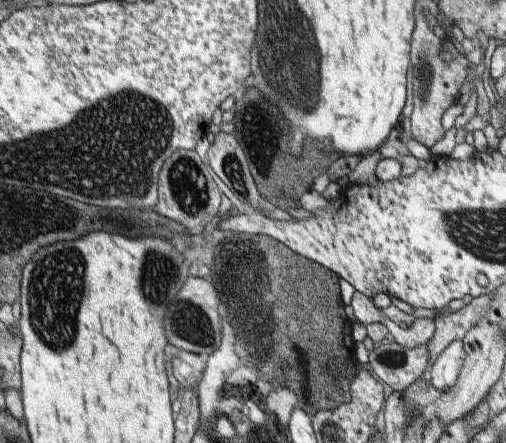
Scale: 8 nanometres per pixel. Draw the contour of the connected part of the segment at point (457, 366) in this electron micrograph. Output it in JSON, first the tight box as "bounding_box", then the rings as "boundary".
{"bounding_box":[431,342,467,390],"boundary":[[[462,342],[452,344],[442,350],[431,368],[431,384],[438,390],[448,390],[456,384],[463,369],[467,352]]]}

